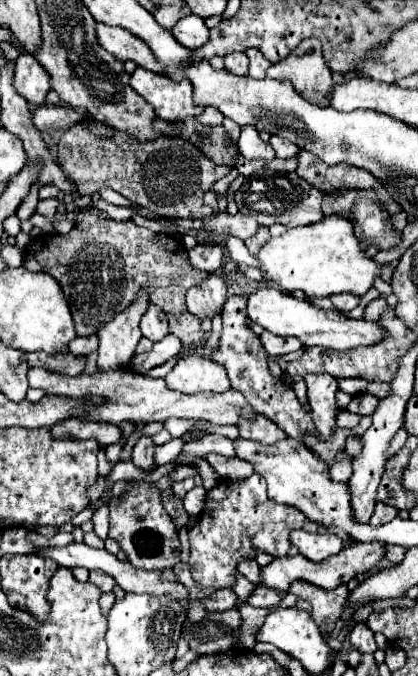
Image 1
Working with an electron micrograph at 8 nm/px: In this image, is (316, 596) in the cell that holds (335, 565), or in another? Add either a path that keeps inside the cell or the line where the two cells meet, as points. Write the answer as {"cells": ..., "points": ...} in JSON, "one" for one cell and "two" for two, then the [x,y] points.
{"cells":"two","points":[[288,592],[289,587],[298,580],[312,583],[314,586],[326,590],[333,590],[341,585],[347,586]]}

